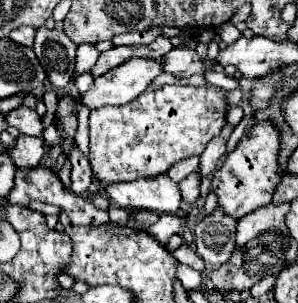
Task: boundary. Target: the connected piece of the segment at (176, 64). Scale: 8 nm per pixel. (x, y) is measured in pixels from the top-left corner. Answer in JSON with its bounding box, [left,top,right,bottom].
[162,48,216,78]

